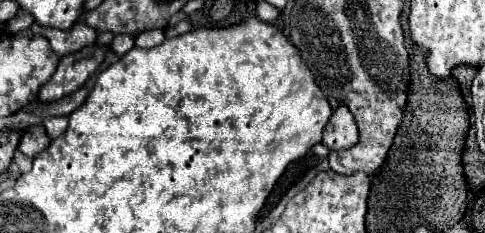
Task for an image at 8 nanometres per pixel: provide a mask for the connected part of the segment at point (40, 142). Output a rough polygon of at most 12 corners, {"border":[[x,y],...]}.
{"border":[[28,127],[18,151],[34,159],[50,145],[44,127]]}

